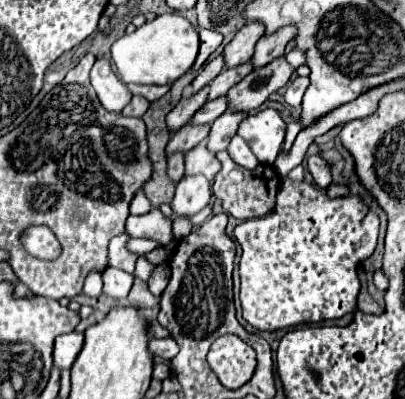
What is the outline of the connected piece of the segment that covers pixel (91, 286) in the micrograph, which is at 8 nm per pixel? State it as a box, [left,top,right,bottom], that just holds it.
[82,270,102,296]

